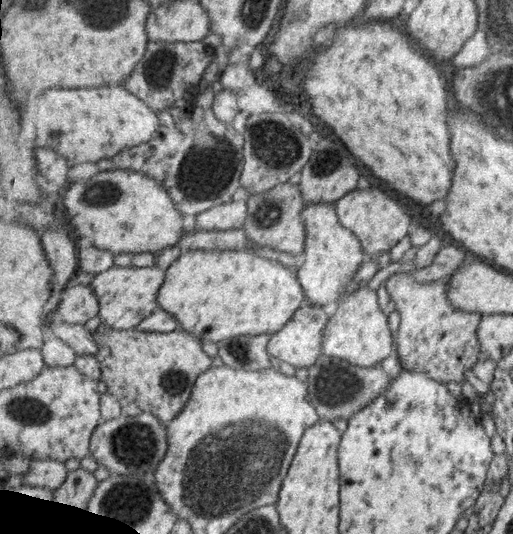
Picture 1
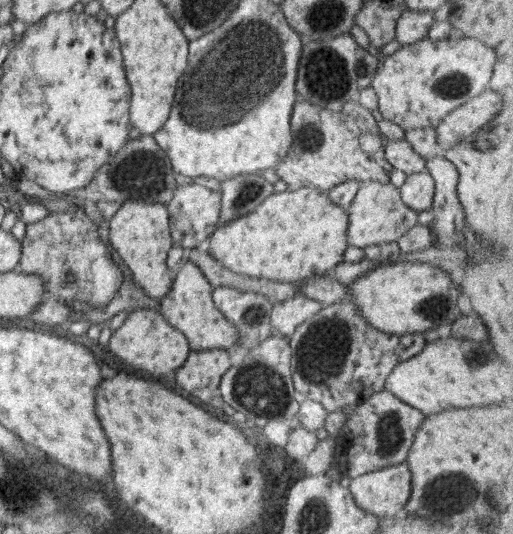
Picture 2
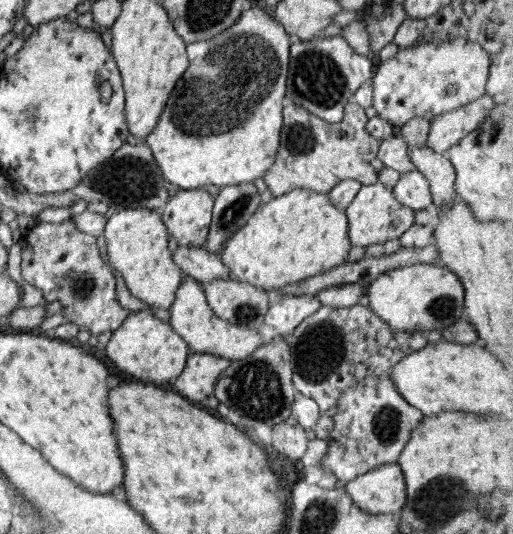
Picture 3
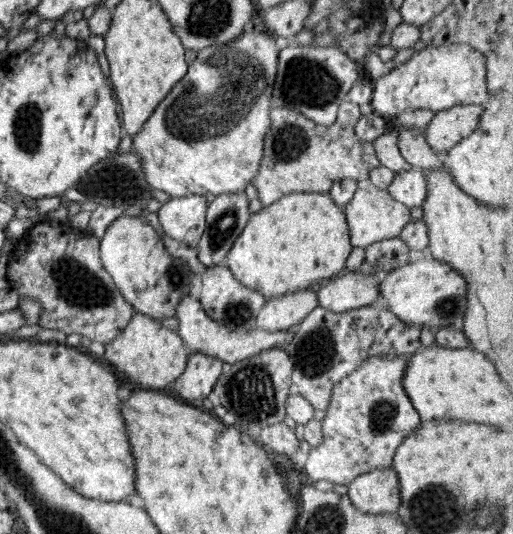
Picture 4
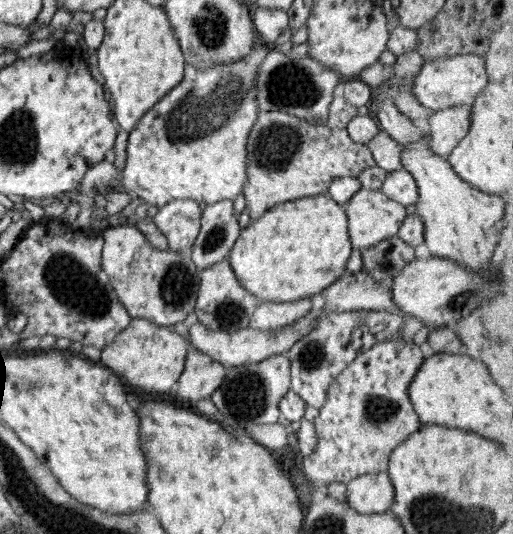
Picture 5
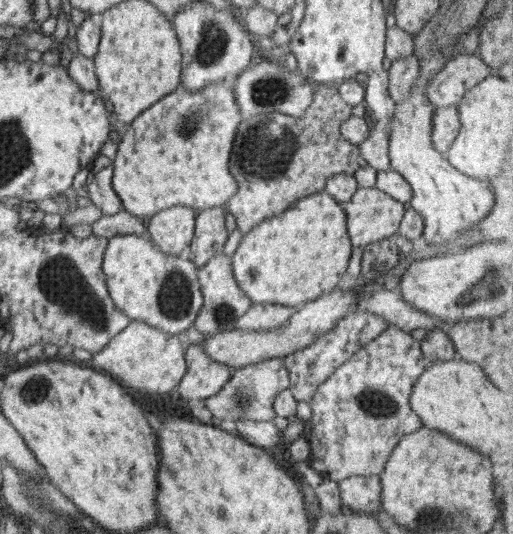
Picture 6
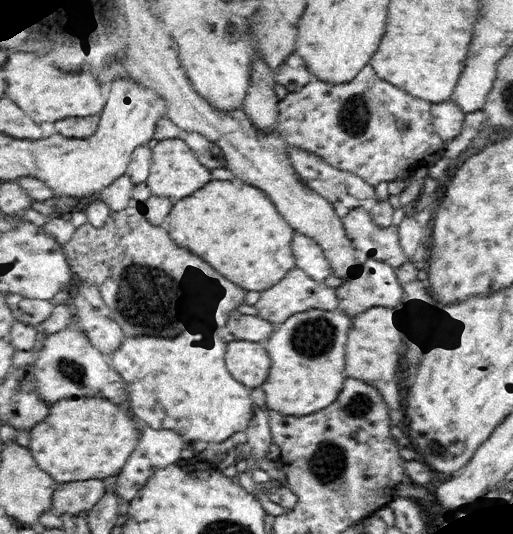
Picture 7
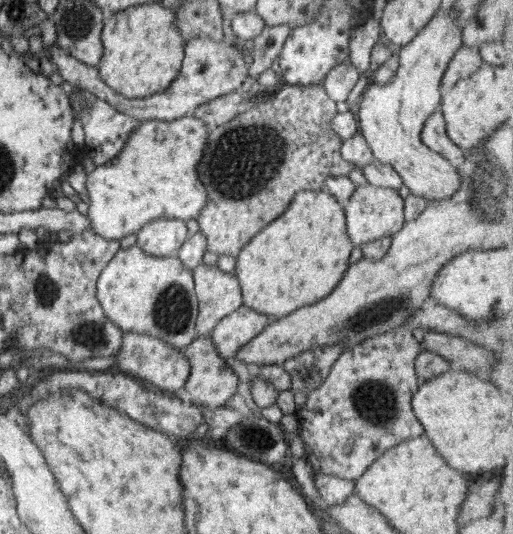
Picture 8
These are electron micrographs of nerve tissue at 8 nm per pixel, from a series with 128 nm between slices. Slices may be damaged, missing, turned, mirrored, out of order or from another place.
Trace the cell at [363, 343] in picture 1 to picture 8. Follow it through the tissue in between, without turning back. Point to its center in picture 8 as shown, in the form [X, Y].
[153, 295]

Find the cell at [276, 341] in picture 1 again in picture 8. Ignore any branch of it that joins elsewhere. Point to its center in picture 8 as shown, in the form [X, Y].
[161, 238]

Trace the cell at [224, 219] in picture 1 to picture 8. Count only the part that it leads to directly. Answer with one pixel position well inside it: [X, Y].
[244, 324]

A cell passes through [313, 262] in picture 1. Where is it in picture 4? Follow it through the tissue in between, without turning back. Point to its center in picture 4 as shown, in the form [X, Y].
[202, 335]

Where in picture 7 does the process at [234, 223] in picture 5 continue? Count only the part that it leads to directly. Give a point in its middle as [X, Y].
[247, 327]

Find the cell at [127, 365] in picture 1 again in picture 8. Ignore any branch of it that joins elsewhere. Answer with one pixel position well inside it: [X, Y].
[253, 167]

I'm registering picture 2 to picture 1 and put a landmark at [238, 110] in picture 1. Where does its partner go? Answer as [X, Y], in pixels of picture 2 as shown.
[307, 417]

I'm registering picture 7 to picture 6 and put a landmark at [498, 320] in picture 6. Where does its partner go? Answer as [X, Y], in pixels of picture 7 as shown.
[243, 20]

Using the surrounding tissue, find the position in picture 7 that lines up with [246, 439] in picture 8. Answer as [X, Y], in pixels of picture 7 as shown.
[425, 231]

